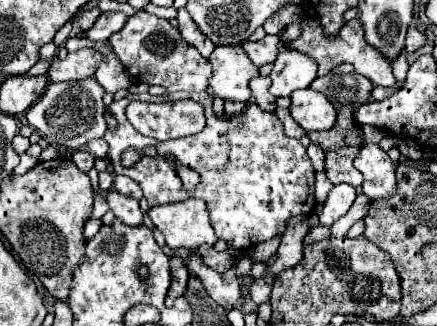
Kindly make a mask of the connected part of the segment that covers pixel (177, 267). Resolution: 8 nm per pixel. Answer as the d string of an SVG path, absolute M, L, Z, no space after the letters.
M173 256L169 260L169 264L171 264L171 286L169 286L169 292L165 298L165 306L173 306L173 300L185 294L187 278L189 278L189 270L185 268L185 264L179 256Z

